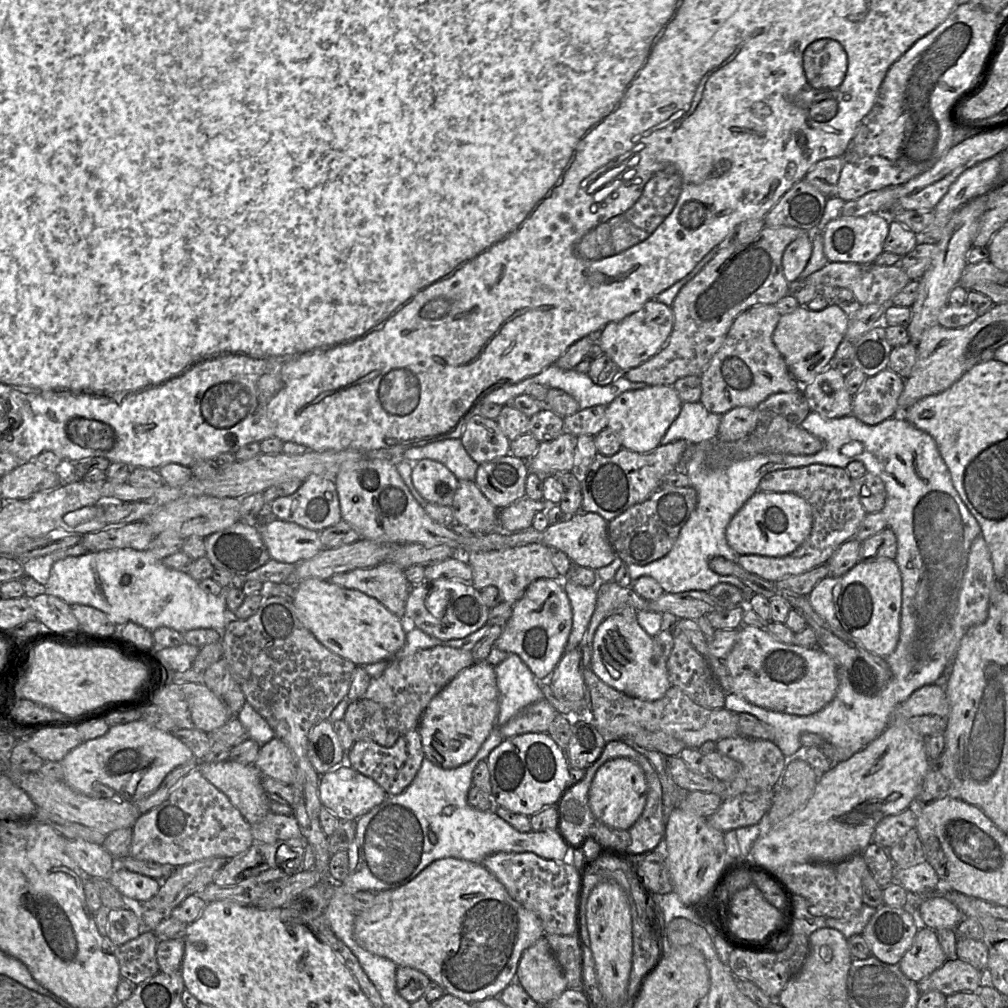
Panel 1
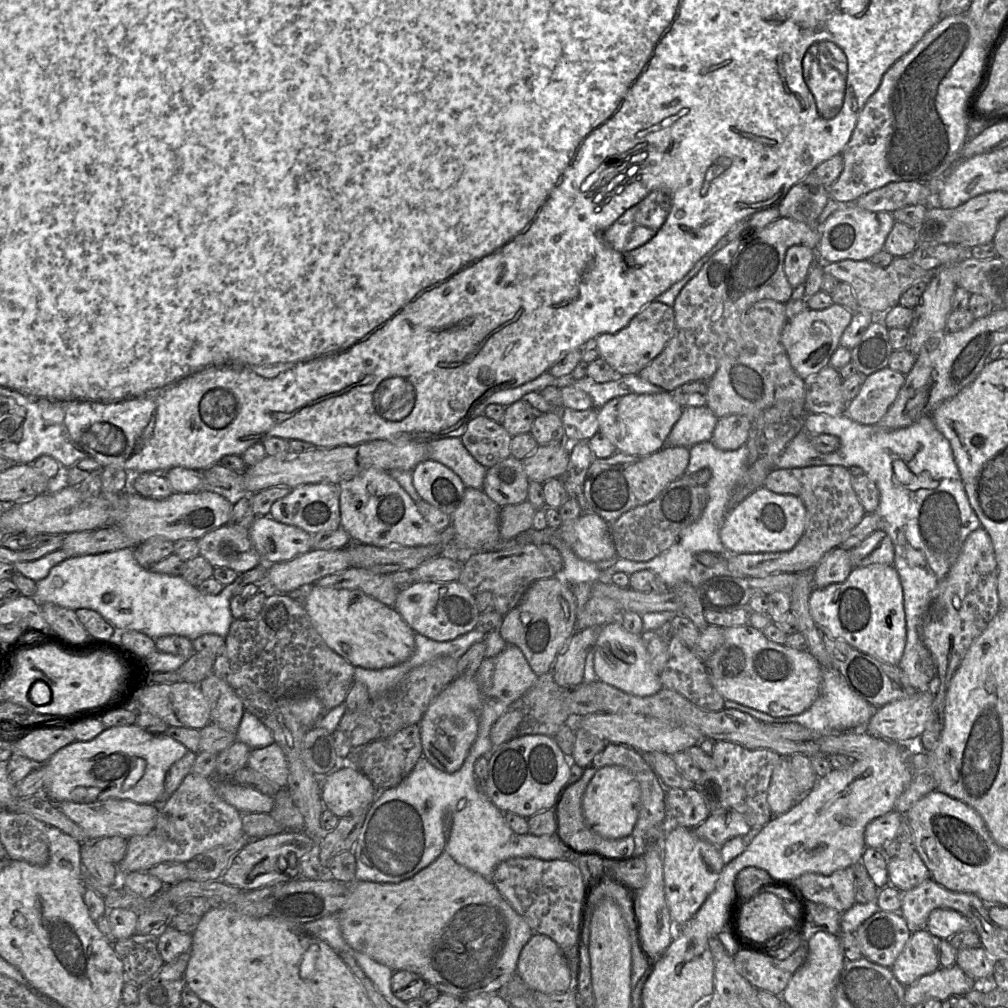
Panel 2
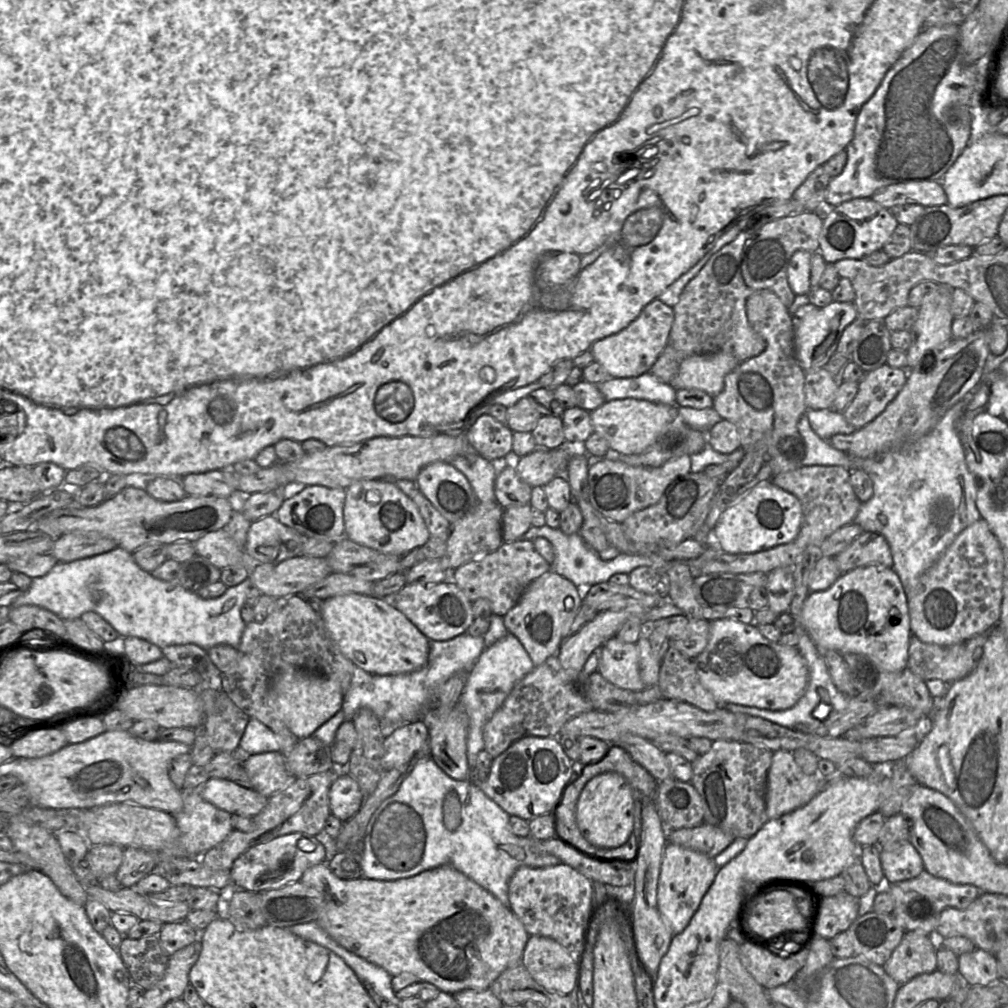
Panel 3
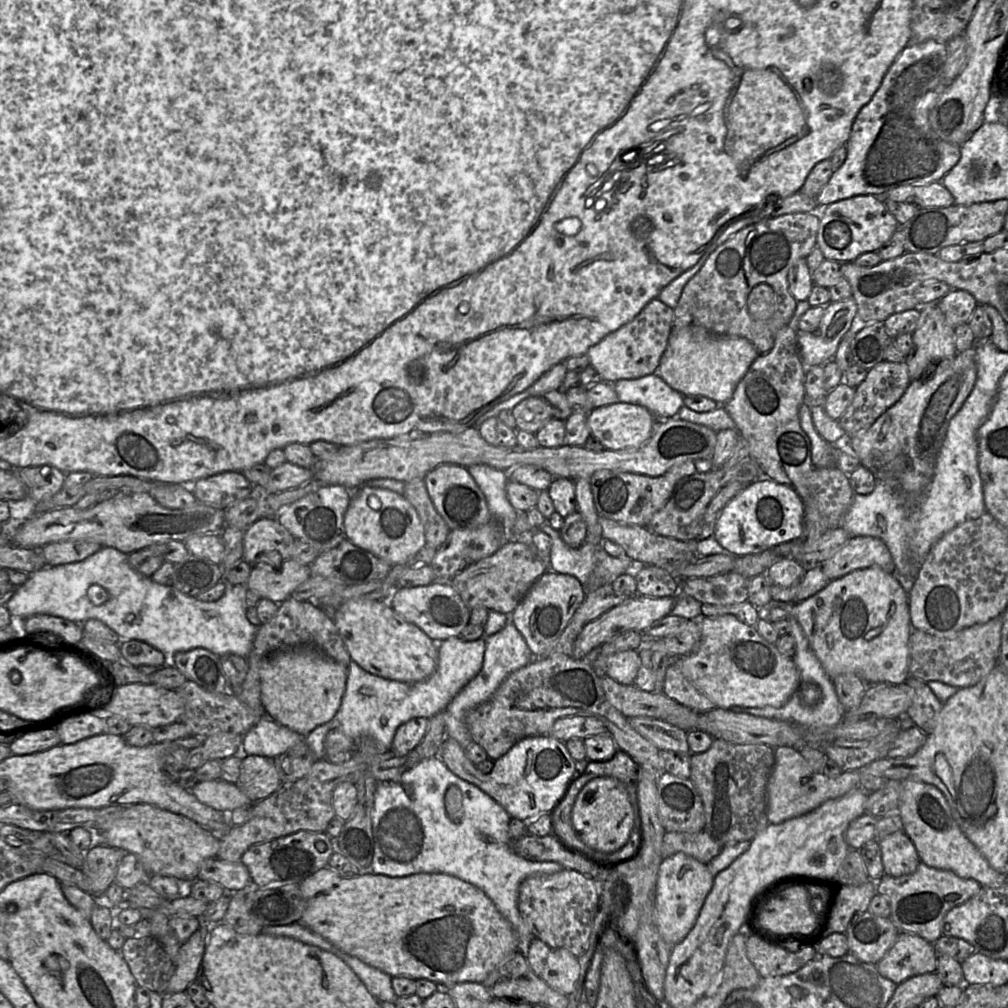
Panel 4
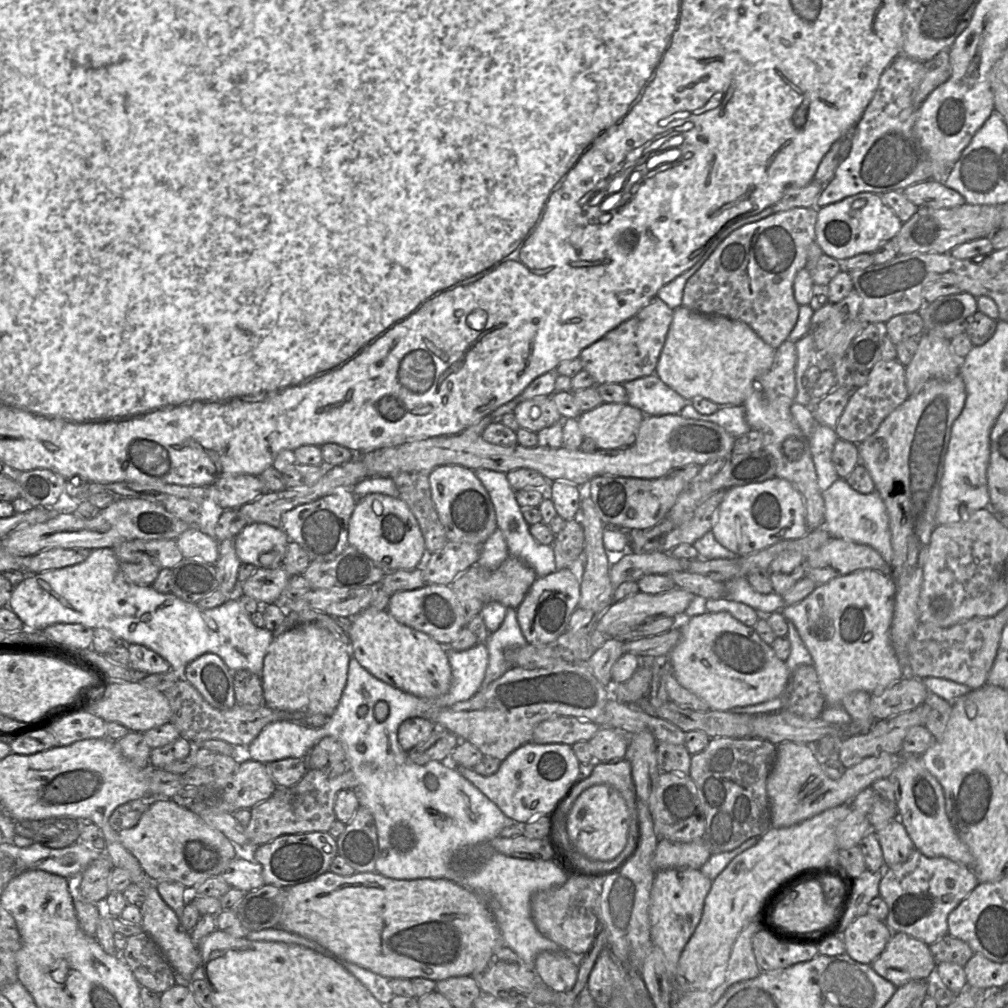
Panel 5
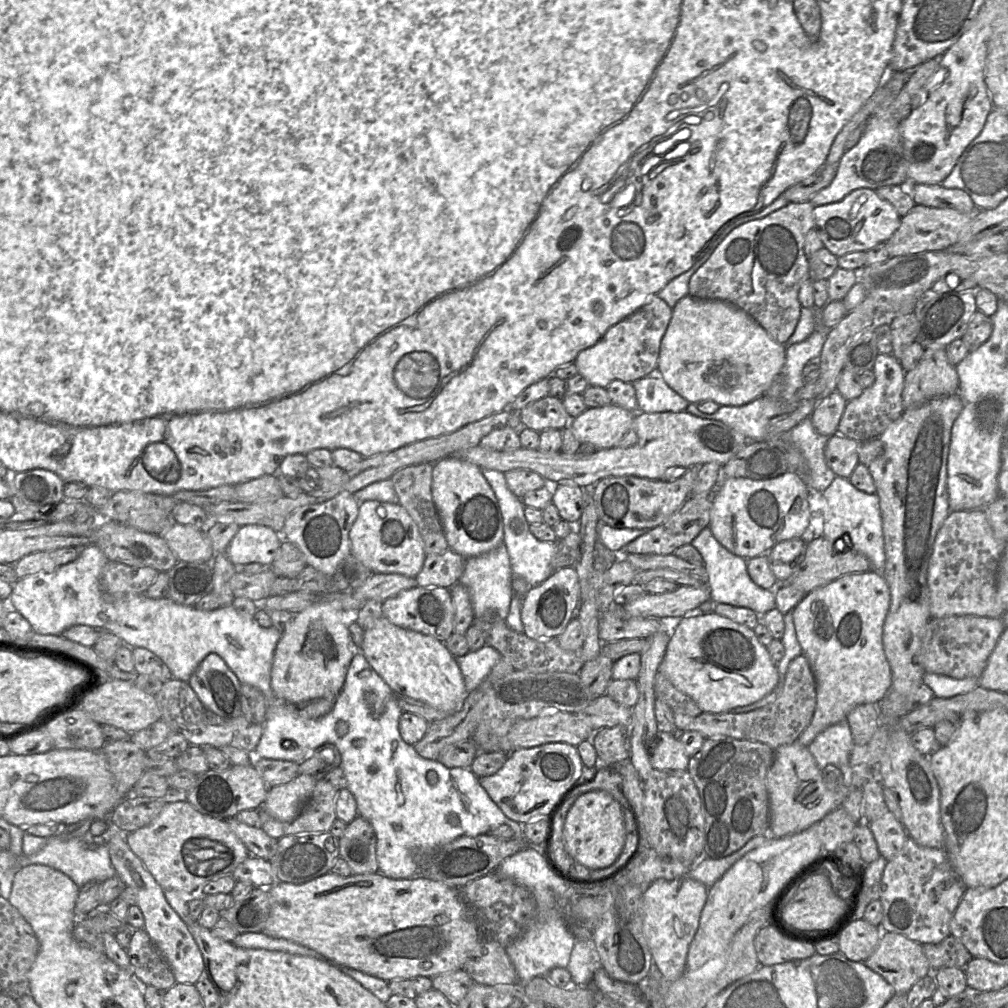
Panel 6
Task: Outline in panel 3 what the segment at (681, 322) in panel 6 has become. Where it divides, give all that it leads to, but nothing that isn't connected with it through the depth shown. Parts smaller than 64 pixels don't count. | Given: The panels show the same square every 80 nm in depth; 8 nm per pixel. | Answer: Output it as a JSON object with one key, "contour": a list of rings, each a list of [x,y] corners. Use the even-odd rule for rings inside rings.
{"contour":[[[730,352],[693,355],[680,364],[678,373],[669,385],[676,391],[701,390],[715,397],[722,392],[726,375],[739,364],[739,360]]]}

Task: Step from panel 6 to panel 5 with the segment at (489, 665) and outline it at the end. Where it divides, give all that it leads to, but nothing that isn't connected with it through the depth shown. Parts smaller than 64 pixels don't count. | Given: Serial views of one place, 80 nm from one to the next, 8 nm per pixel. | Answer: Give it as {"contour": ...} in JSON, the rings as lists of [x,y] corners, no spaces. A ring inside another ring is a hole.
{"contour":[[[477,643],[464,651],[449,648],[447,656],[452,674],[451,686],[448,694],[437,699],[434,709],[472,698],[481,688],[489,659],[485,643]]]}

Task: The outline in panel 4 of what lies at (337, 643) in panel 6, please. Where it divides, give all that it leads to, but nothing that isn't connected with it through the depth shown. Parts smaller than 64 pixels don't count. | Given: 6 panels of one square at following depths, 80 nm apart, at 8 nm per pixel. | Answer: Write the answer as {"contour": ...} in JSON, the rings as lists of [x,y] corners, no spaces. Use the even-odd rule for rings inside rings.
{"contour":[[[313,648],[281,649],[261,663],[261,701],[270,718],[305,737],[334,718],[341,705],[347,676],[348,667]]]}

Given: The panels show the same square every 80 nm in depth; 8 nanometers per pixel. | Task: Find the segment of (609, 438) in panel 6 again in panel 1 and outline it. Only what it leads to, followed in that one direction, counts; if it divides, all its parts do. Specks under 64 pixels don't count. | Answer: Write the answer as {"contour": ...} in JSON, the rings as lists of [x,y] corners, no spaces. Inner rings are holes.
{"contour":[[[656,385],[626,391],[606,406],[607,427],[618,436],[623,448],[647,453],[660,445],[661,439],[679,416],[682,405],[672,386]]]}

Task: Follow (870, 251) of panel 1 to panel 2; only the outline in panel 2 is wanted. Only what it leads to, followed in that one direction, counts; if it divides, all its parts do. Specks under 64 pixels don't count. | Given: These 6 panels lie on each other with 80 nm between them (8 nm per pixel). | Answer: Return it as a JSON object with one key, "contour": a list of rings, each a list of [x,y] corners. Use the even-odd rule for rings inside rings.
{"contour":[[[855,203],[840,205],[820,228],[820,240],[815,250],[818,261],[834,263],[842,260],[869,260],[884,249],[886,238],[895,222],[892,212],[872,212],[858,207]]]}

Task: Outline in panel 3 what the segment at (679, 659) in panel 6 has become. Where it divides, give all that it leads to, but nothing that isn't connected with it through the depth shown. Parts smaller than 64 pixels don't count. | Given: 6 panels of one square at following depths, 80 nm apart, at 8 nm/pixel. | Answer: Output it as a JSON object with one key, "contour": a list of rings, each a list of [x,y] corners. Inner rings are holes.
{"contour":[[[734,619],[709,622],[706,648],[694,662],[702,685],[722,704],[738,704],[766,710],[786,710],[803,695],[809,680],[806,660],[799,650],[765,638],[755,622],[745,624]]]}

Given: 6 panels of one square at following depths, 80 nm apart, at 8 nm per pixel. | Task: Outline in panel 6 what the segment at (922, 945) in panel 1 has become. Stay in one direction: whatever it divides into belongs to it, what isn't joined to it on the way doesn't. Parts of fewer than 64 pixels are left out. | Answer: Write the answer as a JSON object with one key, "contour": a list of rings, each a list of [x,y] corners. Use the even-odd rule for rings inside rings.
{"contour":[[[882,932],[876,950],[864,963],[880,974],[899,995],[906,995],[918,980],[935,972],[923,951],[923,946],[899,933]]]}

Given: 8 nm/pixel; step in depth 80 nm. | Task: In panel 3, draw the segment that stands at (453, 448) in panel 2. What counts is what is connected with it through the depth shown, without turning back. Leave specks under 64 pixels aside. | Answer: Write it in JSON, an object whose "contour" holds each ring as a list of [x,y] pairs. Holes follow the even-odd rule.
{"contour":[[[477,453],[457,456],[450,464],[466,476],[480,502],[496,500],[494,483],[498,464],[484,459]]]}

